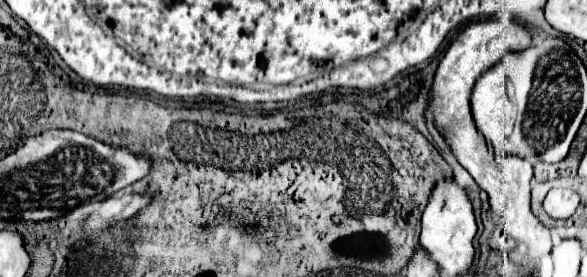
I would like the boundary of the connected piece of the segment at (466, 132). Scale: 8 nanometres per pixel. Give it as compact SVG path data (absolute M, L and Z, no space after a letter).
M491 18L491 20L471 22L453 40L453 44L449 46L437 68L431 90L431 108L435 124L439 124L439 128L441 126L445 128L445 142L451 148L457 162L473 176L479 188L483 188L489 194L495 220L501 222L501 226L509 236L515 236L517 242L523 242L523 246L527 246L529 260L539 260L541 256L551 252L553 242L549 228L531 212L533 166L517 156L507 156L505 160L497 160L493 152L487 148L485 138L475 128L469 106L469 96L475 80L487 68L495 66L505 52L523 50L531 46L531 42L533 42L531 32L513 18Z

